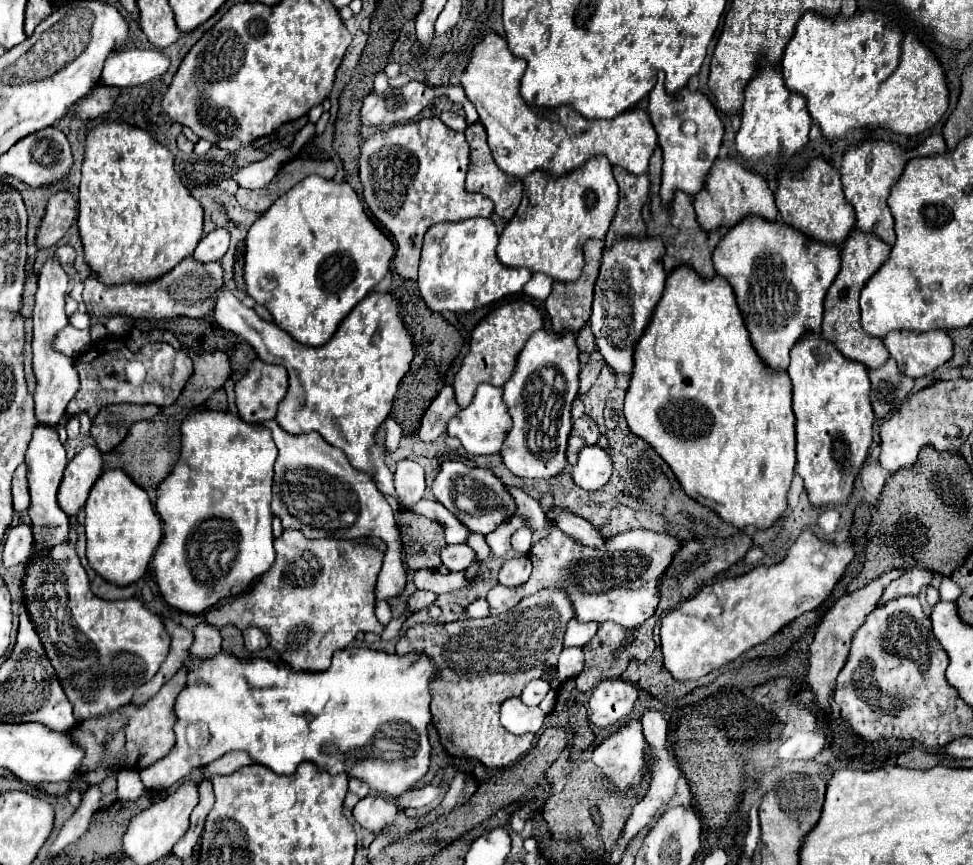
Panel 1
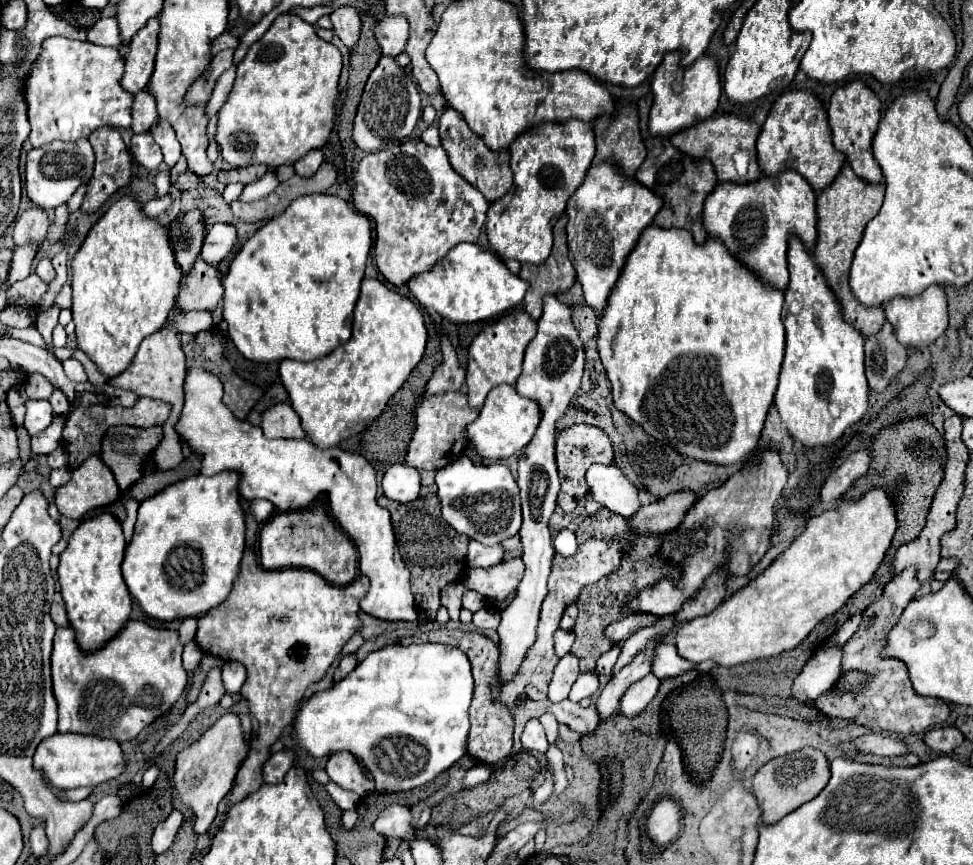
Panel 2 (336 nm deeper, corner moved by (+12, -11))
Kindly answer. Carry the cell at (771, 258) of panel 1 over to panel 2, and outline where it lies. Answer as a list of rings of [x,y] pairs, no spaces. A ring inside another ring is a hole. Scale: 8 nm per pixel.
[[[784,170],[776,176],[760,176],[756,182],[732,184],[718,182],[714,192],[708,194],[704,202],[704,228],[712,236],[720,236],[732,256],[760,274],[768,284],[774,284],[778,290],[786,290],[788,286],[788,266],[786,266],[786,250],[788,238],[794,234],[802,238],[808,250],[814,248],[816,240],[816,196],[810,184],[794,170]]]

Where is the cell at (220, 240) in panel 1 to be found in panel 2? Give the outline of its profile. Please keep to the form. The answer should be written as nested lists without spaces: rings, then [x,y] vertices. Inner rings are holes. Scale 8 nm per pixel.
[[[214,224],[206,234],[200,258],[204,258],[212,266],[218,266],[218,262],[230,254],[234,242],[236,228],[232,224]]]

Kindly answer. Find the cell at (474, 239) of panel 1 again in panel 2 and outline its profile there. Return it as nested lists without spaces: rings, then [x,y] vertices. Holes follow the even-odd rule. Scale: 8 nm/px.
[[[458,244],[432,272],[422,272],[422,276],[408,280],[408,290],[420,306],[452,322],[480,322],[502,314],[524,300],[528,286],[530,284],[512,274],[500,258],[482,250],[478,244]]]

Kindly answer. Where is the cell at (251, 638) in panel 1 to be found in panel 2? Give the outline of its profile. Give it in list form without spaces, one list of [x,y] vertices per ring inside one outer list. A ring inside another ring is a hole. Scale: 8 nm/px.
[[[226,662],[224,664],[222,682],[226,686],[226,692],[230,692],[230,694],[240,692],[244,680],[246,680],[246,668],[240,662]]]

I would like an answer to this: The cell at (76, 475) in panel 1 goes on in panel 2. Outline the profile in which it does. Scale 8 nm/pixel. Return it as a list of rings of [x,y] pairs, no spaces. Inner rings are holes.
[[[90,456],[78,470],[74,470],[72,480],[56,490],[54,502],[62,516],[80,520],[90,510],[108,506],[118,498],[120,488],[112,470],[100,460],[100,456]]]

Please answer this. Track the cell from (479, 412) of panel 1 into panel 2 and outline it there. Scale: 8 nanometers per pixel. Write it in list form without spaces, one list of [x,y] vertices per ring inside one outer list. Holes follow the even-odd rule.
[[[500,384],[490,390],[480,416],[468,426],[468,442],[478,450],[482,458],[508,458],[518,454],[534,436],[540,424],[540,404],[528,400],[516,392],[516,386]]]

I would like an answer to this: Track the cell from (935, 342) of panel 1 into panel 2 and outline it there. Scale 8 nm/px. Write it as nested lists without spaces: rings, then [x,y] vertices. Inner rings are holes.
[[[926,288],[922,296],[912,296],[912,300],[904,300],[902,296],[896,296],[896,300],[888,300],[884,304],[886,320],[894,326],[898,340],[908,348],[926,346],[938,338],[942,338],[944,330],[948,328],[948,314],[946,314],[946,294],[944,288]]]

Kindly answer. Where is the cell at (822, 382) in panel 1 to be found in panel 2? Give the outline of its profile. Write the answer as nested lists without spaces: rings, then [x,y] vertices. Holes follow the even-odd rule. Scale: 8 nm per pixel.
[[[796,236],[788,240],[788,270],[790,284],[784,292],[786,300],[782,310],[786,354],[774,404],[794,440],[804,446],[822,446],[838,440],[868,408],[870,390],[864,376],[864,336],[844,320],[840,302],[832,296],[824,276],[820,276],[812,252],[808,252],[804,242],[796,240]],[[832,400],[842,408],[838,418],[832,418],[828,412],[828,402]]]

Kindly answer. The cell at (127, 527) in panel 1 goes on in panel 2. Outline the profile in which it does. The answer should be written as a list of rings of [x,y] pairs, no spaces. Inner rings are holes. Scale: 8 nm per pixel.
[[[98,514],[90,520],[84,520],[76,532],[70,536],[66,550],[60,554],[60,564],[58,564],[58,584],[60,584],[60,594],[64,598],[64,606],[68,612],[70,628],[74,630],[76,644],[84,652],[94,652],[100,650],[104,644],[108,644],[130,620],[132,612],[132,596],[128,592],[128,586],[124,584],[120,564],[124,558],[124,548],[126,540],[122,534],[120,522],[112,514]]]

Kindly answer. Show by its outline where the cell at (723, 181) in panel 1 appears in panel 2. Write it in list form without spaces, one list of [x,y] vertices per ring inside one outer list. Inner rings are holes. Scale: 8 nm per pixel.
[[[716,114],[700,124],[694,124],[692,128],[684,128],[676,134],[670,136],[670,142],[680,148],[682,152],[686,152],[692,158],[708,158],[718,174],[718,180],[734,180],[734,182],[742,182],[736,174],[736,168],[730,166],[732,154],[740,148],[748,148],[750,150],[750,166],[748,166],[748,180],[758,180],[762,176],[762,170],[758,166],[758,156],[756,156],[756,138],[760,134],[760,126],[756,122],[752,122],[746,116],[736,116],[736,114]]]

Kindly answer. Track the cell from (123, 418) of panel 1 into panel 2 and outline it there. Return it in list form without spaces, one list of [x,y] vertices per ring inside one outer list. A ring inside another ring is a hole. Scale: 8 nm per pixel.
[[[114,426],[106,432],[100,456],[112,468],[122,492],[138,482],[146,456],[158,448],[162,436],[162,426]]]

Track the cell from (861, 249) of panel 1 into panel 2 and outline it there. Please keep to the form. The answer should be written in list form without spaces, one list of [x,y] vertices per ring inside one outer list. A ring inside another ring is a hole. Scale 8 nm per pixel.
[[[850,164],[842,166],[842,170],[834,178],[834,182],[828,188],[824,188],[816,200],[816,210],[818,210],[818,226],[816,226],[818,238],[816,238],[816,248],[814,248],[816,262],[822,268],[824,276],[828,278],[828,284],[834,290],[836,298],[840,300],[844,318],[848,322],[852,322],[856,328],[860,328],[860,332],[864,336],[872,336],[872,334],[880,332],[880,328],[884,324],[884,310],[882,308],[860,308],[860,304],[856,304],[856,298],[852,296],[852,290],[848,284],[848,272],[850,272],[856,244],[860,244],[862,232],[864,232],[866,224],[880,210],[882,200],[884,200],[884,182],[868,184],[868,182],[860,180],[852,172]]]

